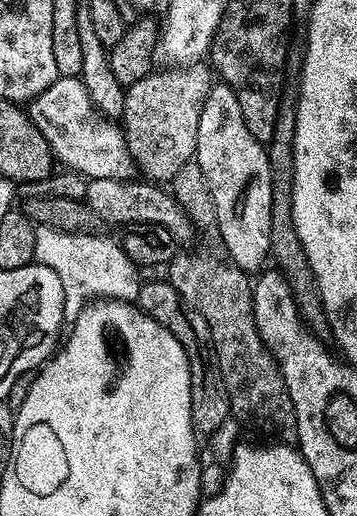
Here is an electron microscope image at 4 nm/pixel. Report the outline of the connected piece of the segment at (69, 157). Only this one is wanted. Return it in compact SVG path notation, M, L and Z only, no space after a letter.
M59 77L29 104L28 114L63 168L77 171L87 180L129 179L135 174L136 164L130 156L125 131L94 106L81 78Z

